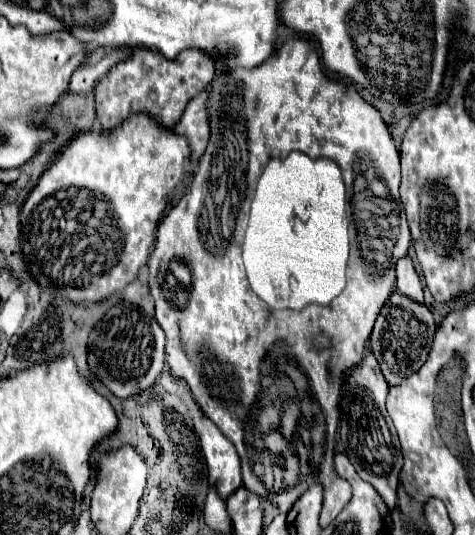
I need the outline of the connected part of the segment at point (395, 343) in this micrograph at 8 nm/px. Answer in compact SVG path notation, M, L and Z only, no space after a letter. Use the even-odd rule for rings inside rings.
M399 292L391 294L371 334L371 352L375 352L375 358L389 386L395 386L401 382L403 370L411 374L415 372L415 366L423 366L435 338L435 330L437 330L437 324L433 320L433 314L427 310L427 306L411 302L409 298L403 298ZM401 366L407 366L407 368L401 368Z

